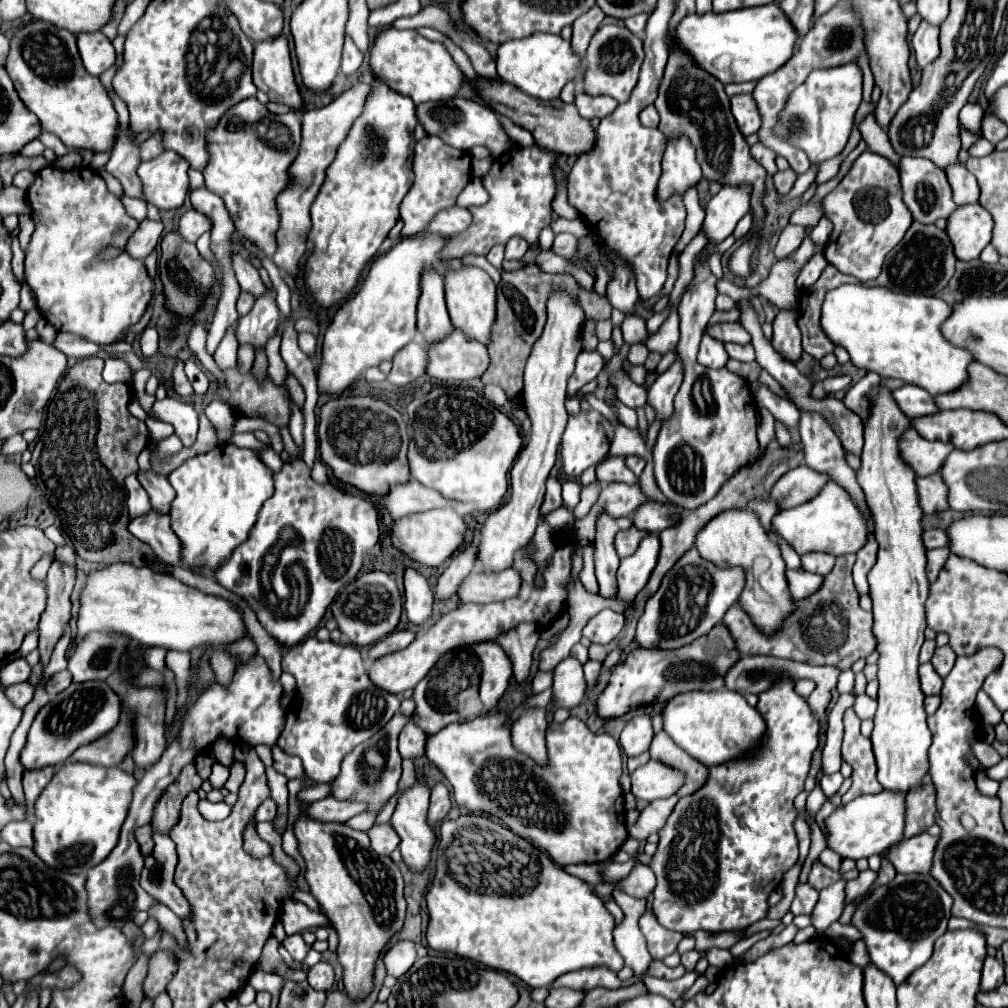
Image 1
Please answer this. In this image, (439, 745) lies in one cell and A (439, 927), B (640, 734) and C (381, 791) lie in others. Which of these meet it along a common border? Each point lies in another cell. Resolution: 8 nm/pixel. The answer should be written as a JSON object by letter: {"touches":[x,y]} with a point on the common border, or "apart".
{"A":{"touches":[517,834]},"B":{"touches":[620,748]},"C":"apart"}

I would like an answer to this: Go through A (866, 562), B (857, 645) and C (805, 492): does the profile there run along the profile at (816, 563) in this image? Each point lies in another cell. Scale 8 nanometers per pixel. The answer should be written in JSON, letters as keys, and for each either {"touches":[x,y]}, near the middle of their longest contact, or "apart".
{"A":"apart","B":{"touches":[832,567]},"C":"apart"}

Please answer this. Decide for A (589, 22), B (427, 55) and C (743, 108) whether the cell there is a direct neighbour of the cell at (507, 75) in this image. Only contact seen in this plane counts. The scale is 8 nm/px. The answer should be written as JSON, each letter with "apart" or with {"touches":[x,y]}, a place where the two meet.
{"A":{"touches":[574,52]},"B":"apart","C":"apart"}

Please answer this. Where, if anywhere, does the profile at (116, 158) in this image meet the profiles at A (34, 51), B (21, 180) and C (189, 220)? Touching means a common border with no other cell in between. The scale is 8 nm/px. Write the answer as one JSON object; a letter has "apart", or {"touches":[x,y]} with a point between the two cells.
{"A":{"touches":[114,138]},"B":"apart","C":"apart"}

